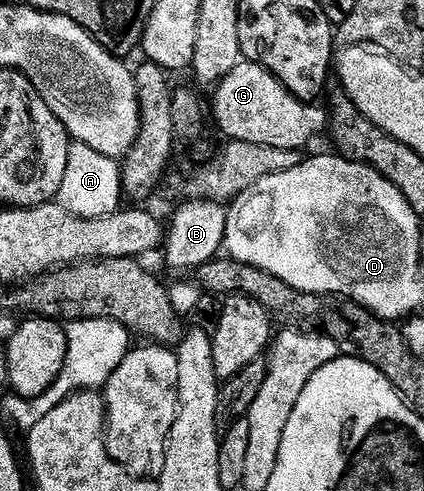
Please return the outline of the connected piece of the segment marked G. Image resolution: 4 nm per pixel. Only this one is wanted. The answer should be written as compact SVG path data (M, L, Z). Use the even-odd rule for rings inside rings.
M240 60L214 87L211 114L224 139L245 144L265 144L265 148L302 151L329 126L329 114L315 102L303 102L293 96L261 64Z

